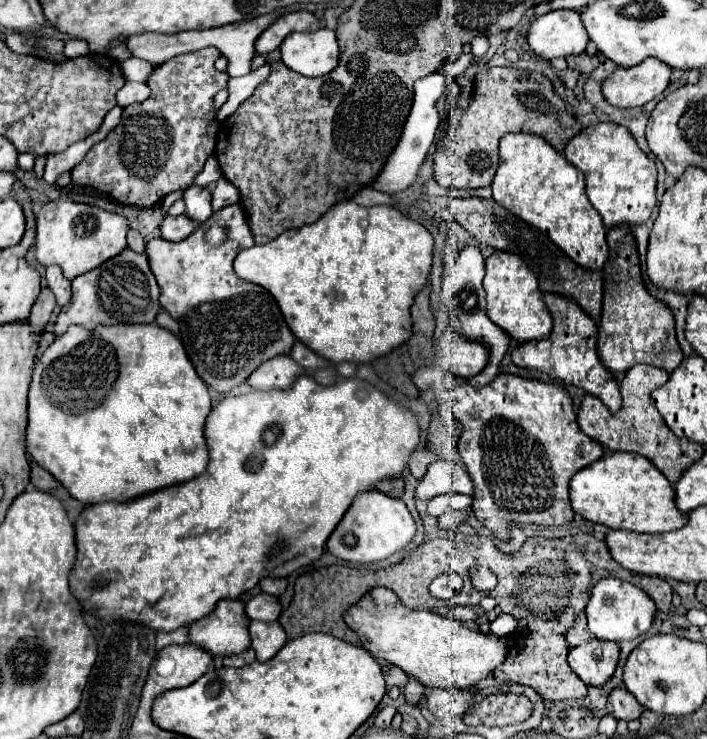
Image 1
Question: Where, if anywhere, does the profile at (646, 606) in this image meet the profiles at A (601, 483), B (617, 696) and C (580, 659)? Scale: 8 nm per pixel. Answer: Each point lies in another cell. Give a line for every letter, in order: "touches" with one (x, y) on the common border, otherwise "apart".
A: apart
B: apart
C: touches (607, 641)

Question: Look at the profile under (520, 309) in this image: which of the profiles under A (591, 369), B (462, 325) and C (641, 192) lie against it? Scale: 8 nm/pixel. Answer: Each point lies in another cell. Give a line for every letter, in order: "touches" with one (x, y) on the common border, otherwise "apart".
A: touches (551, 320)
B: touches (486, 304)
C: apart

